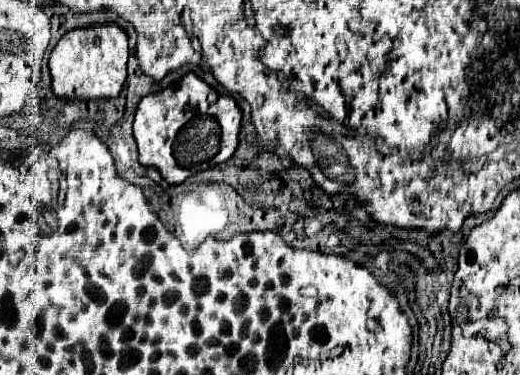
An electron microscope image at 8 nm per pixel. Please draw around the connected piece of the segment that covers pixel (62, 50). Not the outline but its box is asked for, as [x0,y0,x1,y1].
[50,24,128,100]

